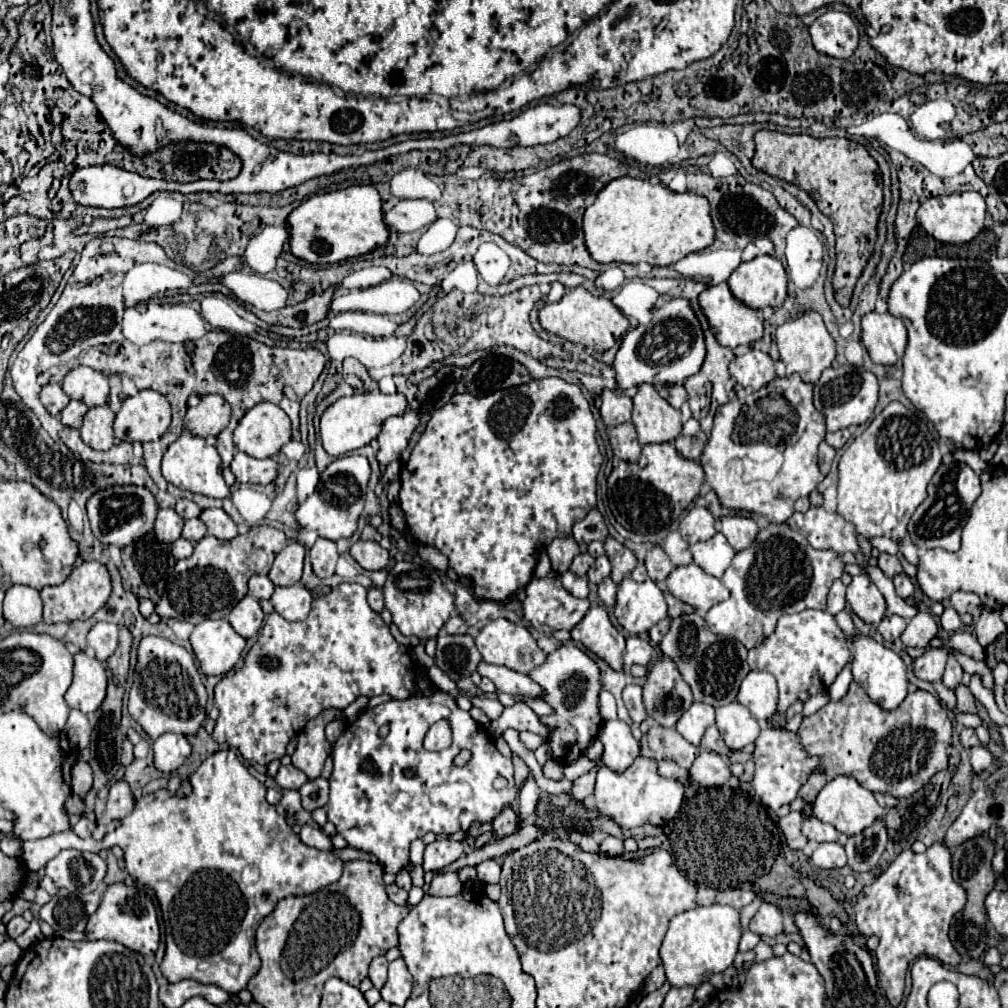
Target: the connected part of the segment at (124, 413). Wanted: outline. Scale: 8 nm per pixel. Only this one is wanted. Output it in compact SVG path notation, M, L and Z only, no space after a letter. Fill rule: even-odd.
M140 390L122 402L116 414L114 432L124 442L160 440L170 426L170 404L154 390Z

